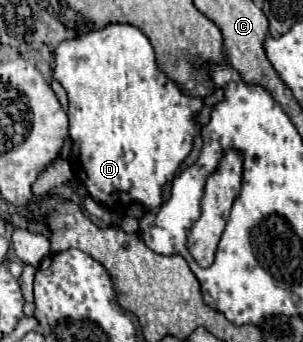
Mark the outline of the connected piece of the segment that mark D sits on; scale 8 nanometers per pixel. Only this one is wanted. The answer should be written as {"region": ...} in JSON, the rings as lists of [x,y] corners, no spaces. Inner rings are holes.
{"region":[[[111,24],[103,30],[93,30],[81,38],[59,44],[55,50],[53,78],[59,80],[67,92],[69,137],[79,150],[79,164],[85,172],[81,180],[91,198],[105,206],[113,202],[119,212],[129,204],[141,204],[151,214],[159,212],[163,186],[175,178],[175,172],[193,150],[195,136],[201,134],[195,114],[203,108],[203,100],[181,92],[159,68],[147,36],[129,24]]]}

